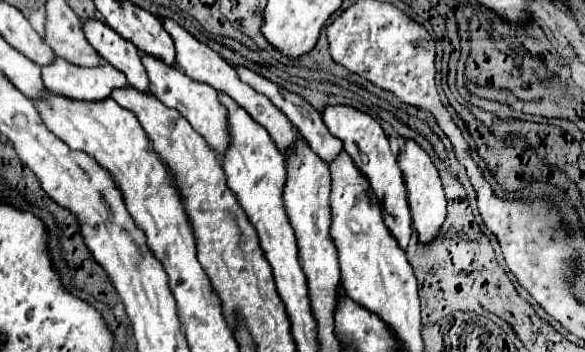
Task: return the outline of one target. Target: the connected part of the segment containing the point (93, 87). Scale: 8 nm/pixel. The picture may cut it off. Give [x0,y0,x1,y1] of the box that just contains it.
[41,56,127,100]

